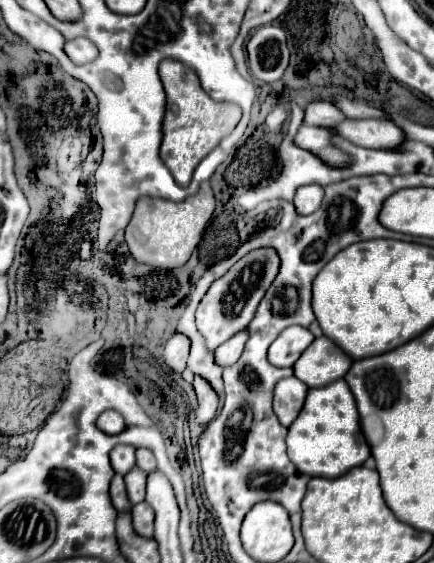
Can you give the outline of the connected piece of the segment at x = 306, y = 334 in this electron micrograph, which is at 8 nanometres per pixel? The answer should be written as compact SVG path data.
M303 326L285 328L277 340L269 346L269 362L273 366L293 366L303 350L313 342L313 334Z

